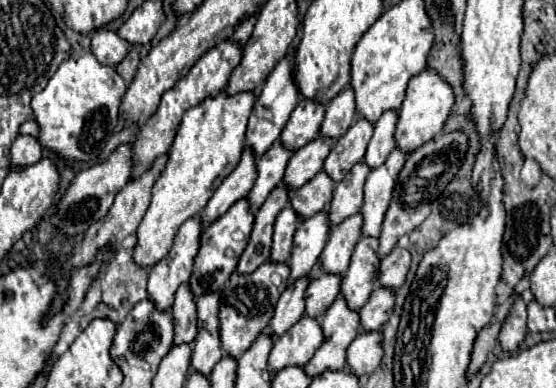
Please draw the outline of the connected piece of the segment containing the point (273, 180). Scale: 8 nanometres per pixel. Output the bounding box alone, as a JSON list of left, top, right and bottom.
[248,141,292,213]

